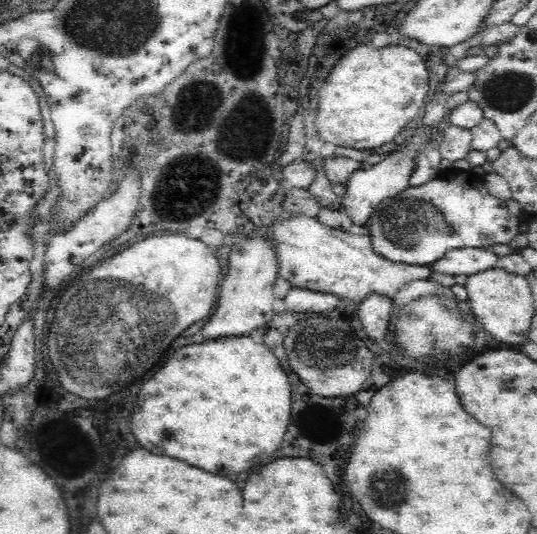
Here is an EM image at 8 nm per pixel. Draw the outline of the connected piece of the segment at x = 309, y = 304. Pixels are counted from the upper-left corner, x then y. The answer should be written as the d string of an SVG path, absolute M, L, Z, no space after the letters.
M295 287L283 298L283 308L294 312L327 312L337 308L343 300L345 298L339 298L336 294Z

